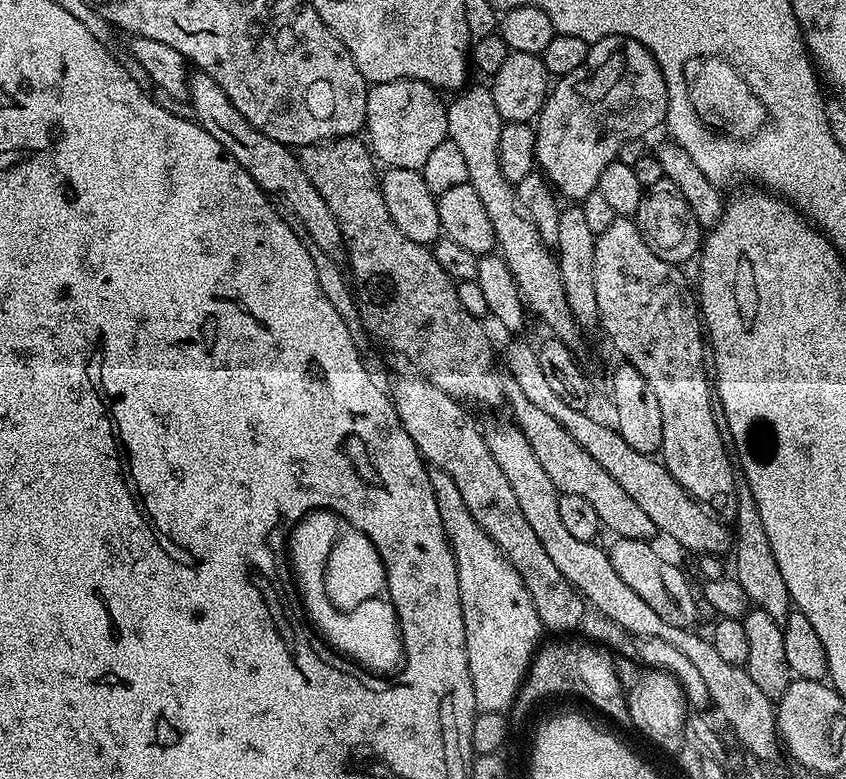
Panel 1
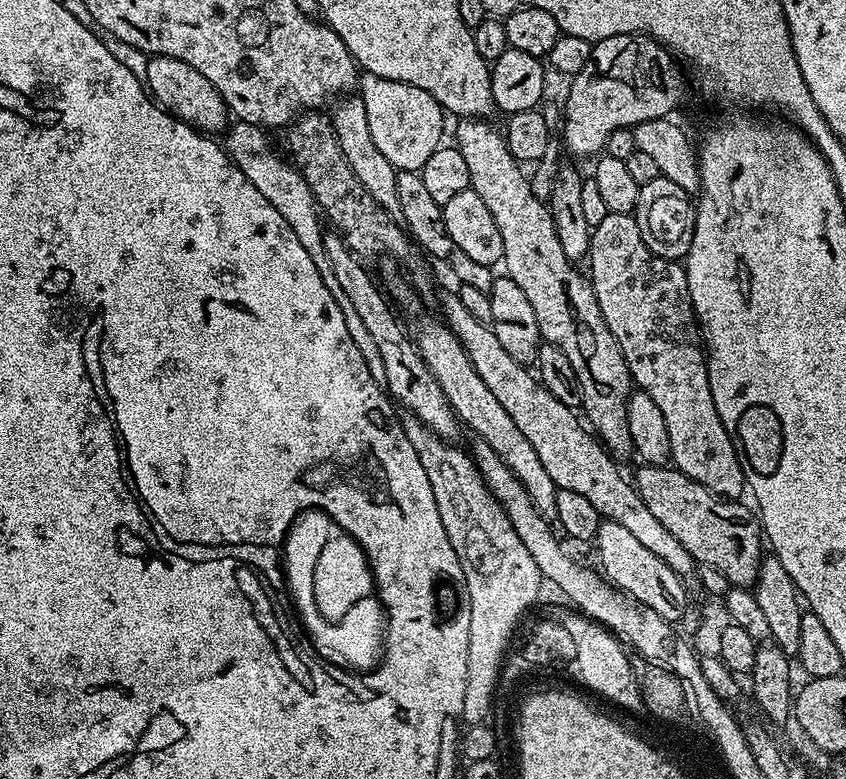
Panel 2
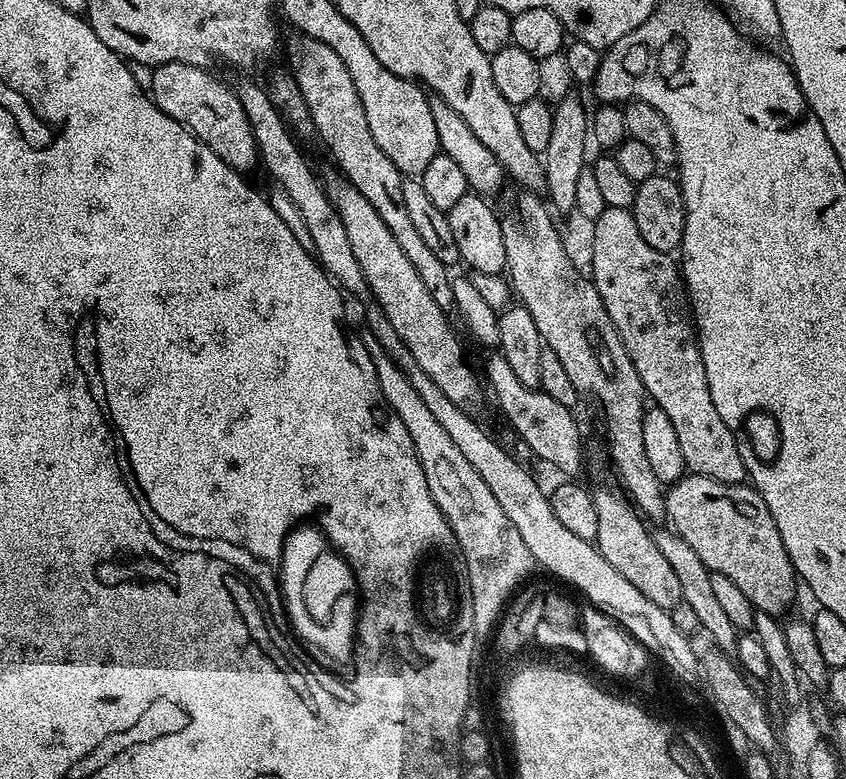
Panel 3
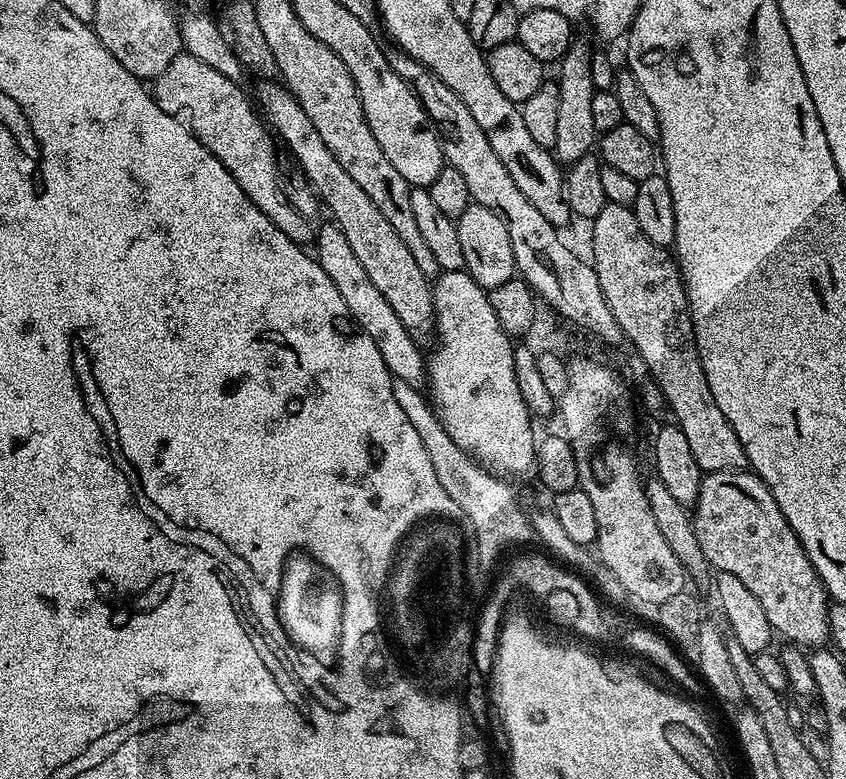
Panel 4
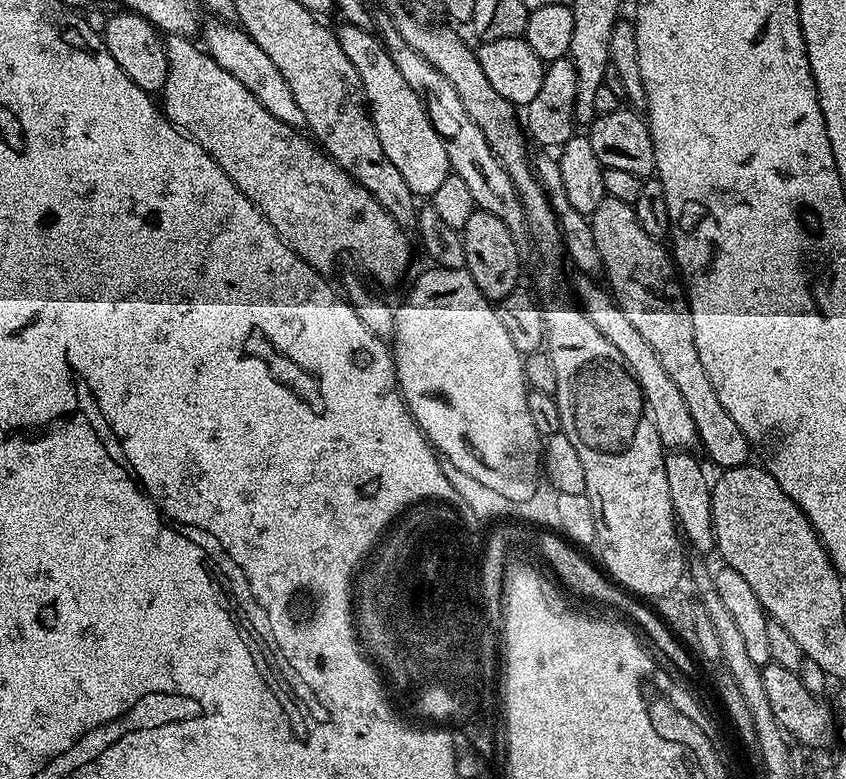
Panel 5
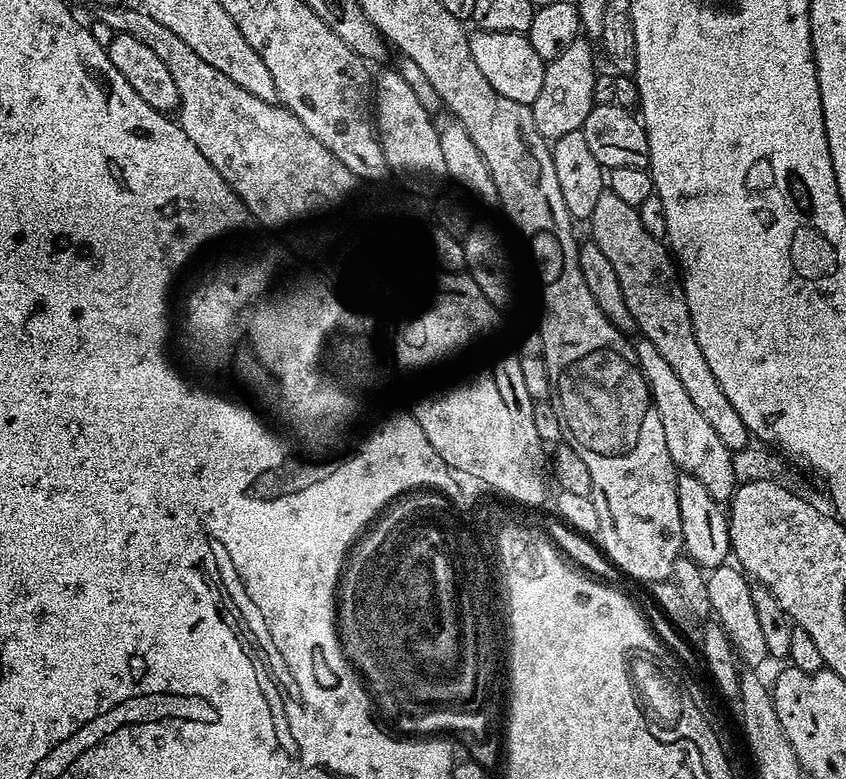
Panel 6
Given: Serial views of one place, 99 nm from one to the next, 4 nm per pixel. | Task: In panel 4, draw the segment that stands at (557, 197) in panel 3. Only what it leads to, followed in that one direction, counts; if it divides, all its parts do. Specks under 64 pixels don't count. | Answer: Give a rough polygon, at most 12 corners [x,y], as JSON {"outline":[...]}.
{"outline":[[574,42],[558,61],[558,127],[564,166],[598,144],[592,54]]}

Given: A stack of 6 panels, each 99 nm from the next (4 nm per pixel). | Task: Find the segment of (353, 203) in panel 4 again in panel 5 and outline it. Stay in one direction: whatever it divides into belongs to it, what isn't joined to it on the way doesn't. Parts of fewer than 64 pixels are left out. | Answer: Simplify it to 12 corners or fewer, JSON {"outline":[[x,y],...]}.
{"outline":[[212,18],[202,47],[278,122],[304,115],[278,66],[239,26]]}

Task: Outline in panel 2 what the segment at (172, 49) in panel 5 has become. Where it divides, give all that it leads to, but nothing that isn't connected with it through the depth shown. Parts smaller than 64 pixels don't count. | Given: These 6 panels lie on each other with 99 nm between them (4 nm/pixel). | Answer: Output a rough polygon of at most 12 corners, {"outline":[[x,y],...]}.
{"outline":[[153,56],[144,80],[153,100],[205,134],[230,113],[194,66]]}

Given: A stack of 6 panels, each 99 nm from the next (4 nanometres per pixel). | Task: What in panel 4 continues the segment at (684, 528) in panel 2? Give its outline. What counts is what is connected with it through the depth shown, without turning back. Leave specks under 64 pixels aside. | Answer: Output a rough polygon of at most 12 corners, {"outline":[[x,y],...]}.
{"outline":[[755,472],[707,473],[690,515],[777,637],[829,643],[828,591]]}

